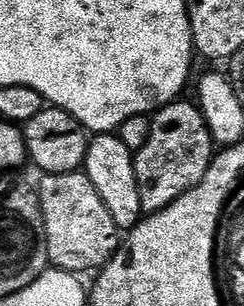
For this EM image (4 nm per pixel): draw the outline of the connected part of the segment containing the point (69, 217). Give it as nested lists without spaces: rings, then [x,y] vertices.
[[[83,172],[44,174],[41,179],[40,186],[38,182],[38,193],[42,216],[44,217],[49,263],[55,269],[68,270],[77,276],[84,276],[87,270],[99,271],[120,249],[122,231],[114,224],[114,216],[110,216],[106,204],[102,204],[102,196],[98,196],[98,188],[94,188],[88,175]]]

